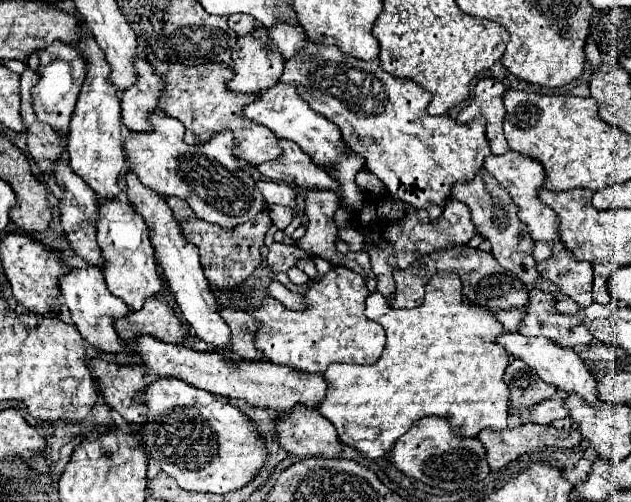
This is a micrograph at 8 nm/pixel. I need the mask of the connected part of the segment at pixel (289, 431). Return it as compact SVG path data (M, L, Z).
M305 406L289 410L281 420L277 420L277 442L289 454L299 458L335 458L341 452L335 426L323 418L319 410L307 410Z

